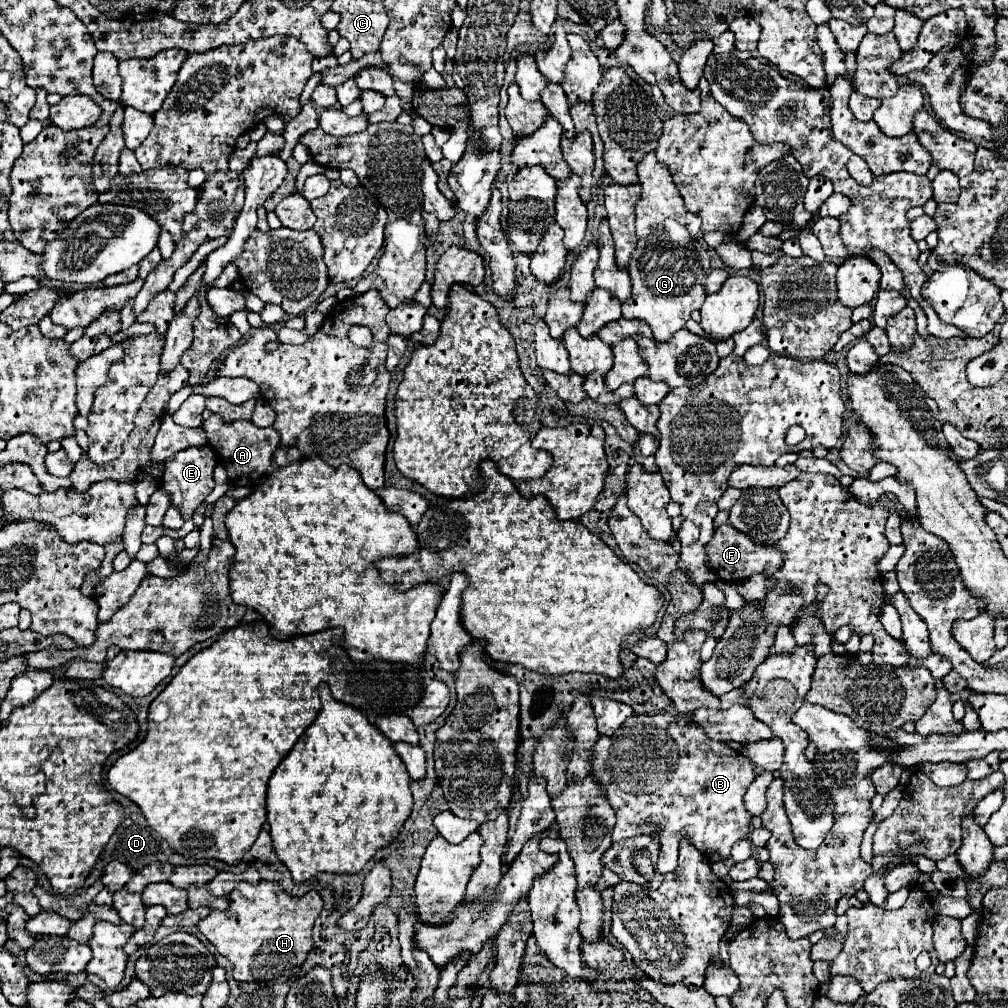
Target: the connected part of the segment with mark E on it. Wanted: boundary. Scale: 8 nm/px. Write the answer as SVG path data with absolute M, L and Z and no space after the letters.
M191 446L187 450L181 450L179 454L173 454L167 458L165 462L165 470L163 476L159 478L159 486L169 490L169 498L171 498L171 506L175 506L183 520L189 520L195 512L195 508L199 504L203 504L203 500L211 494L215 482L213 482L213 470L215 470L217 458L215 452L211 450L211 446Z

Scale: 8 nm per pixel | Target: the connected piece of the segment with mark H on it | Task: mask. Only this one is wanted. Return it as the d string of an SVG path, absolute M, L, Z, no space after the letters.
M239 882L229 896L229 908L225 912L213 910L199 922L199 930L221 956L233 962L233 978L237 982L271 982L291 968L303 966L313 948L311 930L321 910L323 900L315 890L303 898L293 898L277 882Z

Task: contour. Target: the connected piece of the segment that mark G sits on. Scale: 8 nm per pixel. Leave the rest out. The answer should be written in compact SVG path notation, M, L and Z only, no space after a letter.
M675 220L663 222L663 230L651 238L639 238L635 254L631 254L631 298L623 304L623 318L641 318L651 330L653 338L665 342L673 332L681 330L689 320L689 314L705 302L705 276L711 270L711 256L707 246L691 238L687 228Z

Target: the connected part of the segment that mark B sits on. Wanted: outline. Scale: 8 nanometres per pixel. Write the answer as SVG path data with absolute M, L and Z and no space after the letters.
M669 712L653 716L633 714L611 738L599 736L593 748L593 756L595 758L591 762L591 774L607 790L607 798L617 814L613 842L627 840L637 834L657 832L661 836L657 872L669 874L671 870L677 868L677 850L683 838L689 838L689 842L703 854L719 852L723 860L729 858L731 846L737 840L747 838L751 814L743 804L743 796L749 784L755 780L753 772L755 764L747 756L727 748L725 742L715 742L707 738L705 730L693 722L691 714L689 716L673 716Z

